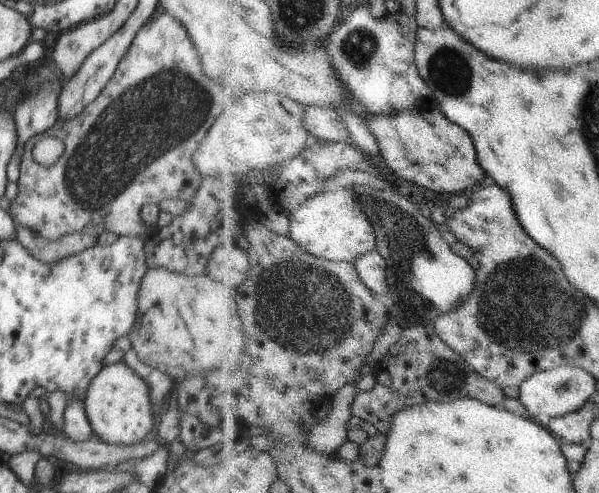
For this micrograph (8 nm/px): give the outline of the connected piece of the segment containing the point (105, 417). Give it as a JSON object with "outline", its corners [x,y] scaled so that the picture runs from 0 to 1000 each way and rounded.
{"outline":[[[207,732],[180,738],[164,755],[147,781],[139,819],[157,884],[199,905],[235,899],[262,848],[250,817],[250,781]]]}

